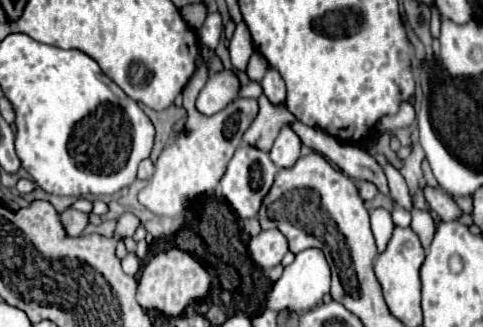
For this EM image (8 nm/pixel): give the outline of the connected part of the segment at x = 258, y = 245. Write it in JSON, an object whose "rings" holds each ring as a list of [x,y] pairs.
{"rings":[[[278,229],[262,231],[260,235],[256,235],[256,237],[250,239],[252,259],[262,269],[270,269],[270,267],[278,265],[282,261],[282,257],[286,255],[286,251],[288,251],[286,237]]]}

